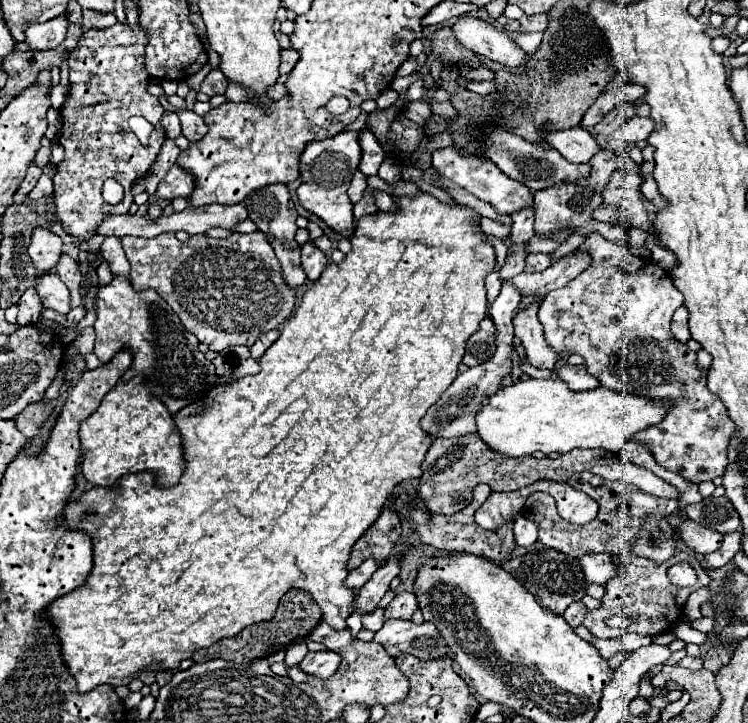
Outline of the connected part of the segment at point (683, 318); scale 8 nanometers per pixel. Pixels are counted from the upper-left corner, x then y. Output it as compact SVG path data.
M684 307L676 309L676 313L672 315L672 337L680 343L688 343L690 341L690 331L688 331L688 311Z

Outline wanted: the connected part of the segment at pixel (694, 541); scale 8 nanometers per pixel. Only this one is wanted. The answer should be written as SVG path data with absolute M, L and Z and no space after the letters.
M676 515L676 517L672 519L672 523L676 525L678 535L686 541L686 545L688 545L694 553L706 555L706 553L712 553L712 551L720 549L720 545L722 545L722 535L720 535L718 531L704 529L704 527L692 523L690 519L682 519L680 515Z

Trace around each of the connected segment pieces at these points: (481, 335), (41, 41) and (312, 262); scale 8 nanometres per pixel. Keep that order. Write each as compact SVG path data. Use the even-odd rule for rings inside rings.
M490 317L482 319L480 321L480 327L478 331L468 339L466 343L466 353L462 357L462 363L472 367L472 365L480 365L480 363L486 363L488 359L492 359L494 351L496 351L496 329L494 329L494 323Z
M58 15L46 23L34 23L26 31L26 43L32 49L56 49L68 31L66 15Z
M312 241L302 245L302 267L308 281L318 281L326 267L326 255L316 245L312 245Z

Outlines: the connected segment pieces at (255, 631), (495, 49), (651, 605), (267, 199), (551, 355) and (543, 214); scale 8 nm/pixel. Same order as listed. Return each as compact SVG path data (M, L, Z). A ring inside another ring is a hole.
M290 589L282 597L274 619L258 623L258 625L252 625L252 627L246 627L244 631L240 631L232 639L222 639L222 641L218 641L218 643L214 643L214 645L210 645L206 649L200 649L200 651L196 651L192 655L192 659L196 663L204 663L208 659L224 659L224 661L232 661L232 663L244 665L244 663L250 663L254 659L270 657L272 653L276 653L280 649L286 649L290 643L294 643L298 639L306 639L320 621L322 621L322 609L312 599L312 595L308 591L302 591L302 589Z
M462 17L452 31L456 33L456 39L476 55L488 57L510 69L518 69L520 65L524 67L530 61L530 55L520 49L506 31L498 31L494 25L482 19Z
M678 551L672 559L668 559L662 565L656 565L650 559L636 559L636 555L632 555L632 553L628 553L628 555L612 555L612 559L616 559L616 563L624 567L624 575L616 575L616 579L610 579L610 583L606 585L606 595L602 597L602 605L598 609L594 609L594 611L588 611L586 619L584 619L584 627L594 637L600 637L600 639L620 637L620 635L626 635L626 633L642 633L642 635L656 637L656 635L668 631L682 617L684 603L686 603L688 595L692 591L696 591L700 587L706 587L710 583L710 577L706 575L706 569L698 563L698 559L694 555L684 553L684 551ZM676 563L690 563L692 565L692 569L698 575L696 585L692 585L692 587L678 587L678 585L670 583L668 567L672 567ZM618 613L634 615L636 623L632 623L626 629L612 629L612 627L608 627L604 621L610 615L618 615Z
M278 183L258 189L244 199L244 205L248 209L248 217L262 233L276 235L286 247L298 247L298 243L294 241L294 233L298 229L298 213L286 185Z
M536 305L516 313L516 317L514 317L516 337L522 341L522 345L526 349L526 355L528 355L528 363L532 367L552 371L554 365L558 363L558 353L546 343L536 313L538 313Z
M606 147L600 149L592 159L590 159L592 173L586 179L578 179L576 183L562 181L556 183L554 187L540 189L534 193L534 215L536 215L536 233L538 235L550 235L554 229L564 229L564 227L578 227L578 233L592 233L594 227L598 227L596 221L592 221L592 211L602 203L602 189L610 181L610 175L622 167L622 157Z

